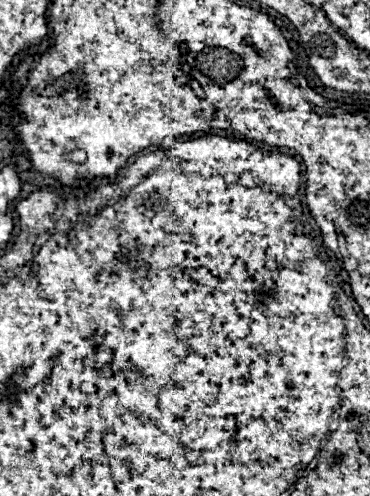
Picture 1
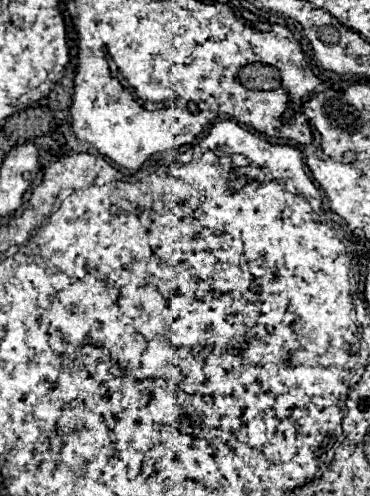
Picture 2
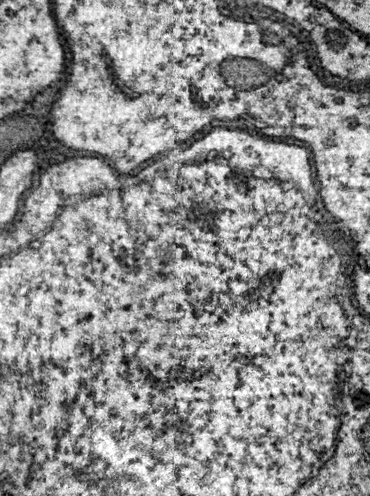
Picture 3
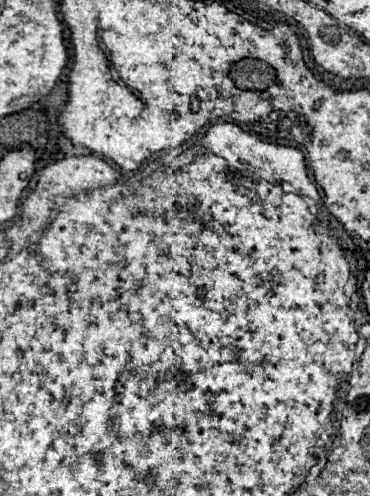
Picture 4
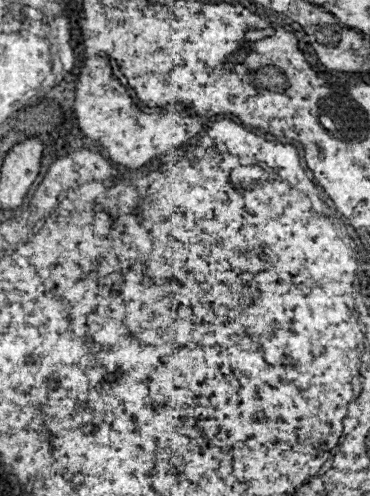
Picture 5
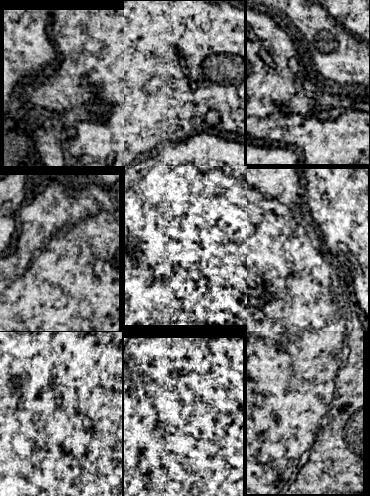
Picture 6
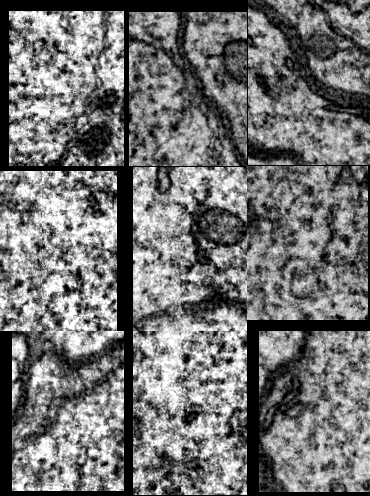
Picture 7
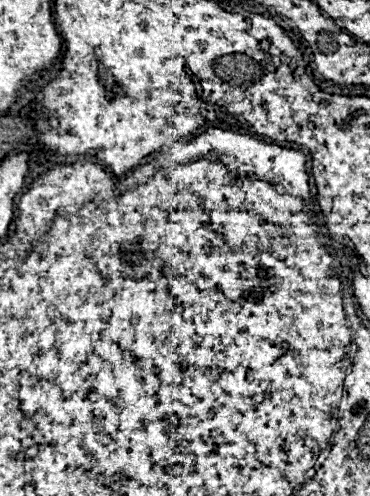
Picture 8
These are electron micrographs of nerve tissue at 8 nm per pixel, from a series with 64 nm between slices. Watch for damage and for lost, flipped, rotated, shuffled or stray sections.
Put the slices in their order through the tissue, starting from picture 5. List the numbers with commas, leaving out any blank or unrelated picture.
5, 2, 4, 3, 8, 6, 1, 7

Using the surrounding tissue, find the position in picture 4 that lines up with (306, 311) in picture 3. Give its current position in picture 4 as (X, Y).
(310, 317)

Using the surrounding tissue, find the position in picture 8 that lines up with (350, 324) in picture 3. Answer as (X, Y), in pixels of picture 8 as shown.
(356, 333)

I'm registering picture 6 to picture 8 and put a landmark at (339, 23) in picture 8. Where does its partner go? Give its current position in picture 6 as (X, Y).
(341, 20)

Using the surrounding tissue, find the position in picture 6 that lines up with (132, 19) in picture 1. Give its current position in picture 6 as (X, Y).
(131, 22)

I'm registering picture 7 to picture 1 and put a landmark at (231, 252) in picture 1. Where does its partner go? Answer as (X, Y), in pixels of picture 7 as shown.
(101, 257)

